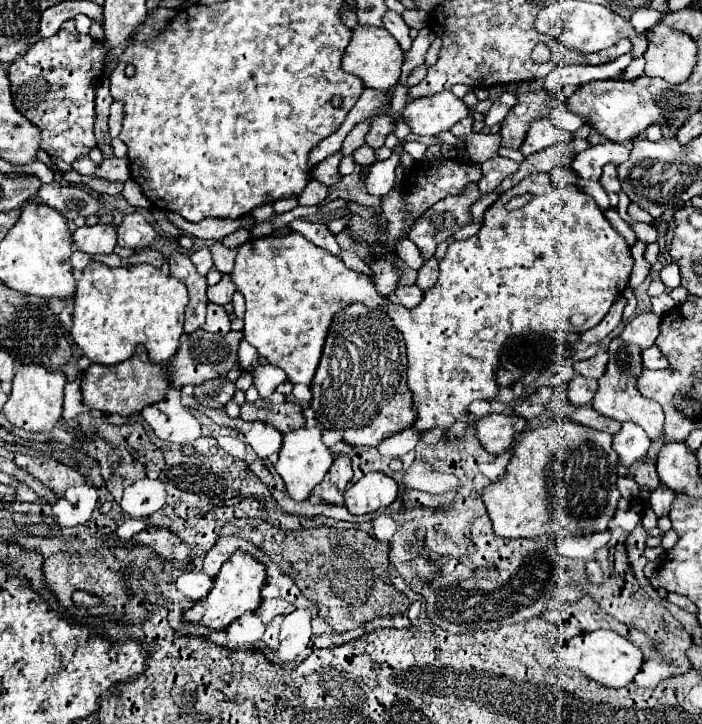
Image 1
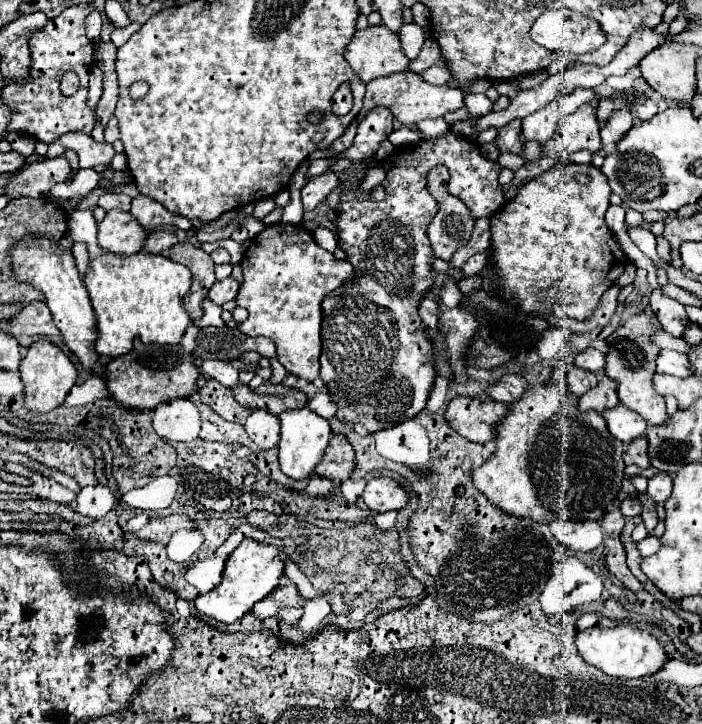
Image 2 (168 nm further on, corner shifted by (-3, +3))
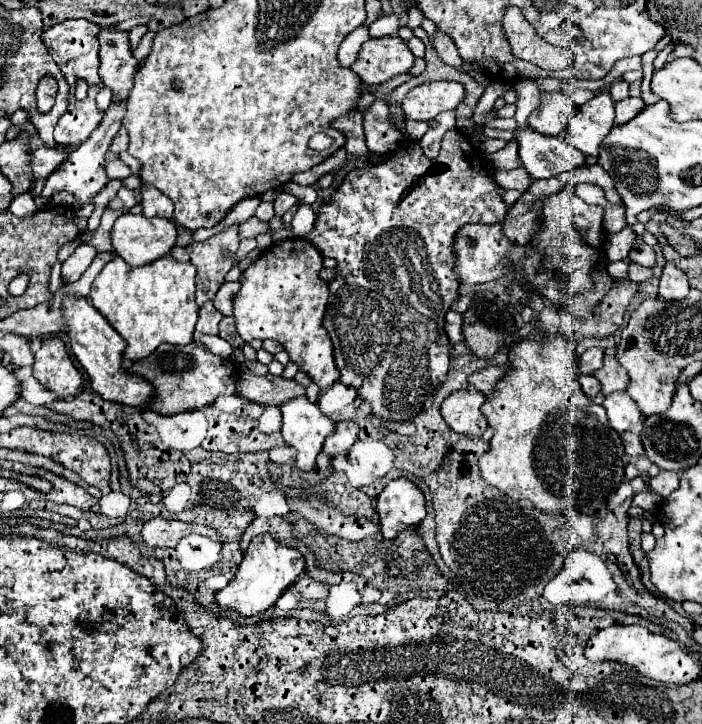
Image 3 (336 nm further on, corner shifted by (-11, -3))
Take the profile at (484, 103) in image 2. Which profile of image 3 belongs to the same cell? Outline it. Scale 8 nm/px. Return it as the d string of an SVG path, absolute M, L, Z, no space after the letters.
M490 110L486 114L486 118L484 118L484 124L490 126L490 128L500 128L500 130L512 130L514 132L514 140L520 146L520 160L522 160L524 168L528 170L528 174L532 178L536 178L536 180L538 178L552 178L552 176L558 176L562 172L570 172L570 170L574 170L574 168L584 164L586 156L580 150L572 148L560 136L540 136L536 130L532 130L528 126L520 128L514 118L496 118L494 114L496 114L496 110Z

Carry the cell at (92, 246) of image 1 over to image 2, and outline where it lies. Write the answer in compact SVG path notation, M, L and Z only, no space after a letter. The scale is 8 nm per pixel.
M110 210L98 224L98 246L114 254L136 254L146 240L146 232L128 212Z

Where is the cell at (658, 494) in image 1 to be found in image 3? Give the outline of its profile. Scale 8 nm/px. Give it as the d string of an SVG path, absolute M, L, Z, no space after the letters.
M660 470L658 476L650 478L650 490L660 494L662 498L666 498L670 492L674 492L678 488L678 482L680 482L680 476L678 472L668 472L668 470Z

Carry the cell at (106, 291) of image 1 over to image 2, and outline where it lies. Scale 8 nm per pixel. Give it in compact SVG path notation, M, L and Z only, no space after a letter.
M74 210L68 216L68 236L84 240L90 252L90 266L84 274L84 284L90 292L96 314L96 342L94 350L100 356L122 356L132 350L132 340L140 336L144 344L178 344L190 318L184 310L182 298L190 288L190 270L170 258L154 254L120 256L96 246L96 220L92 210Z

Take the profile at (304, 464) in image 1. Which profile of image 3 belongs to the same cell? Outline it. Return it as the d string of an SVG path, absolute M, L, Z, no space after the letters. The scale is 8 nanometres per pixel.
M306 396L288 400L282 410L282 436L288 446L298 450L296 464L300 470L312 470L316 456L330 432L334 432L334 422L324 416L318 404L310 402Z

